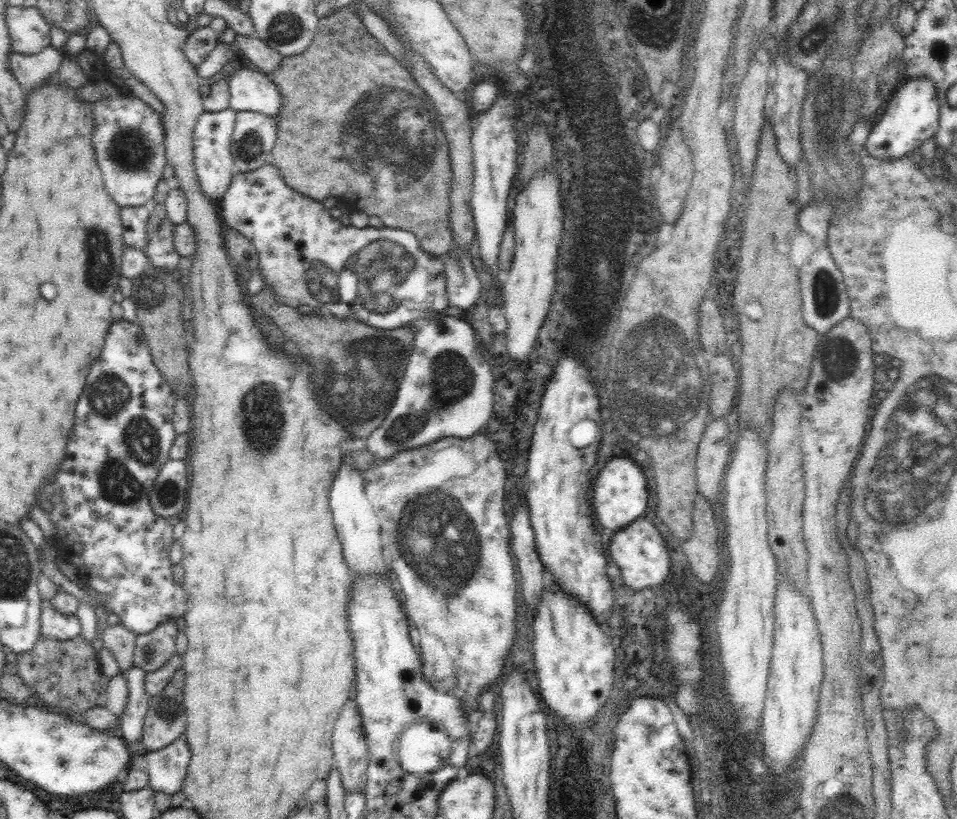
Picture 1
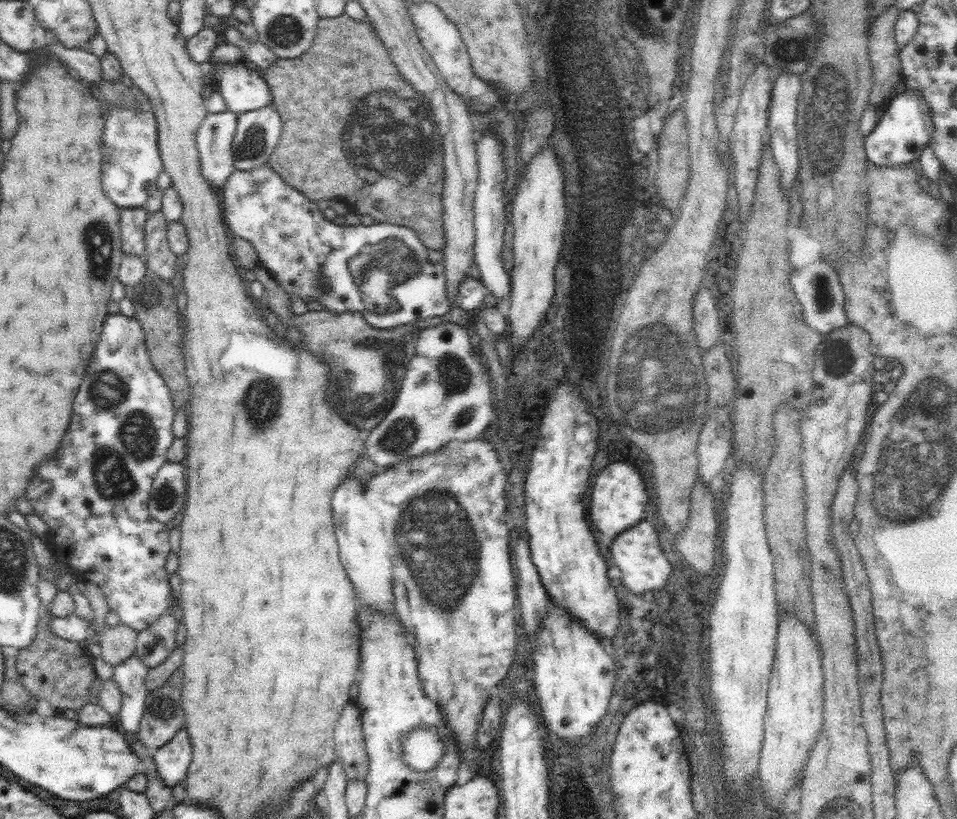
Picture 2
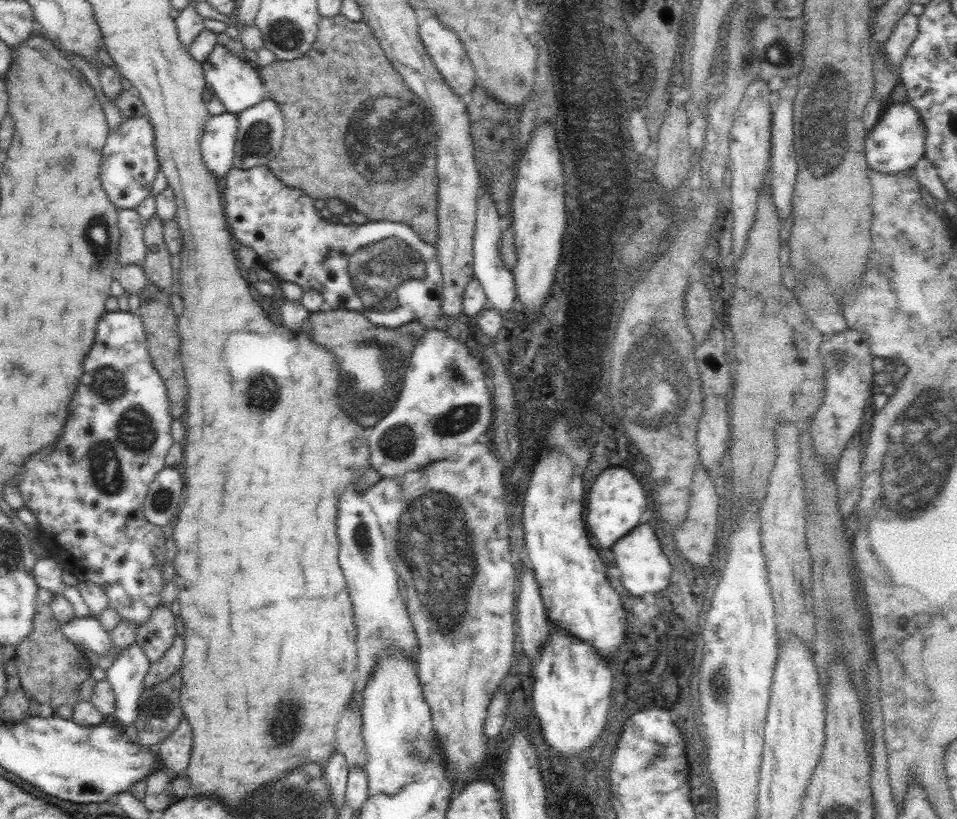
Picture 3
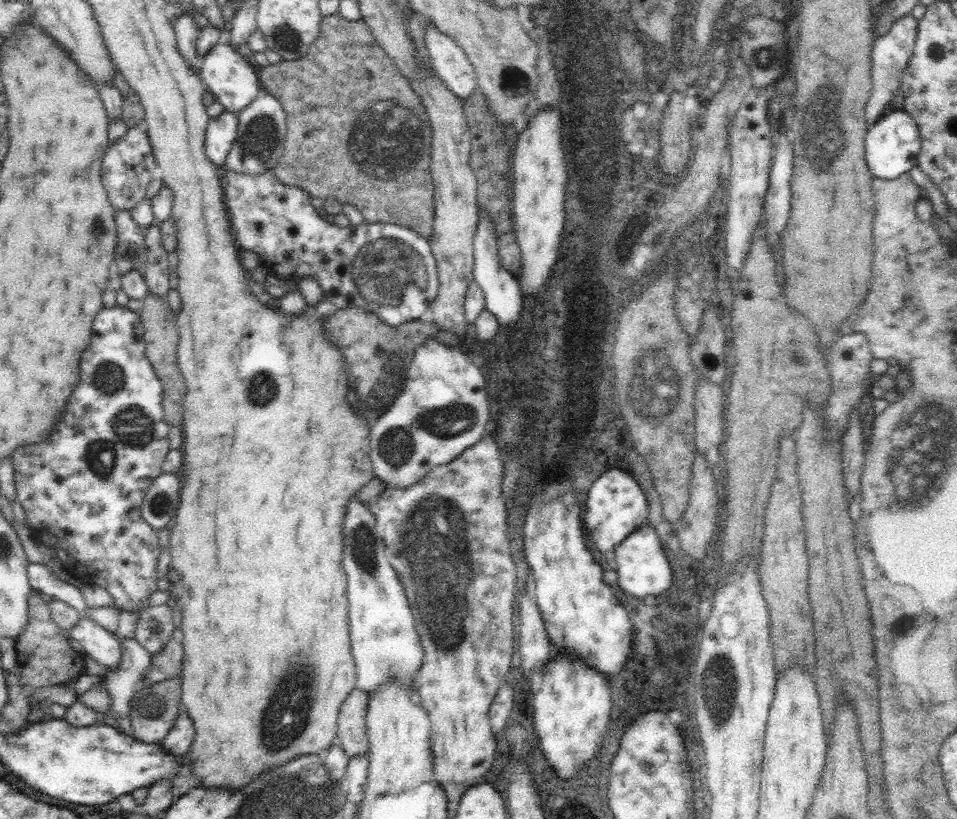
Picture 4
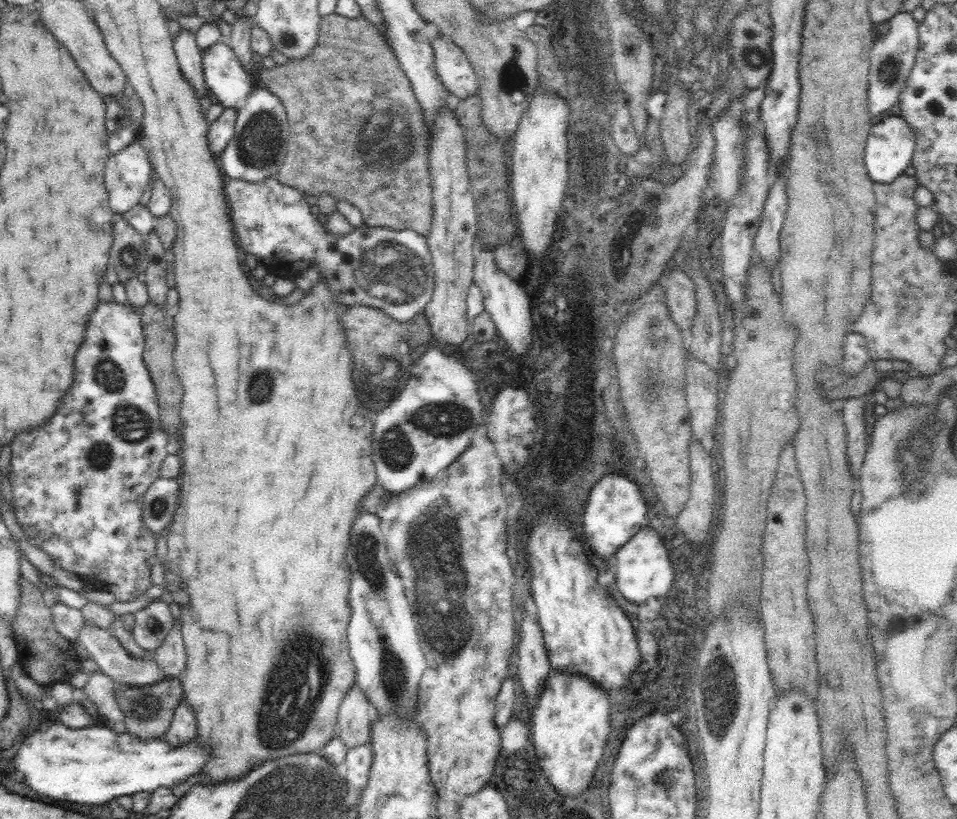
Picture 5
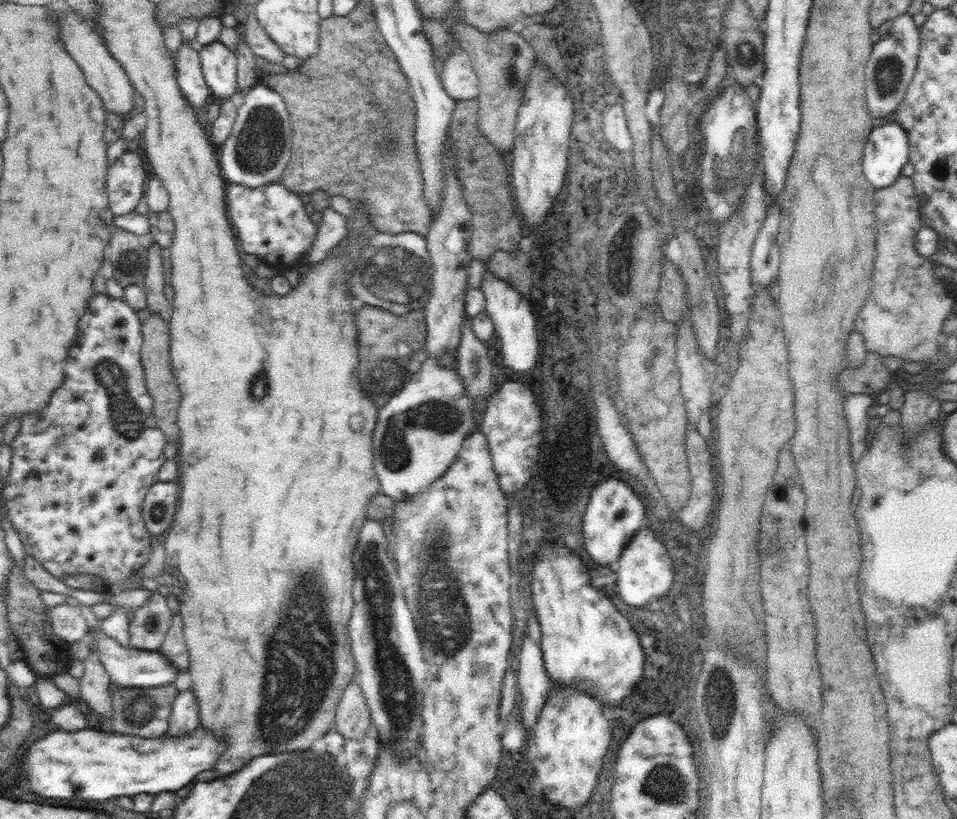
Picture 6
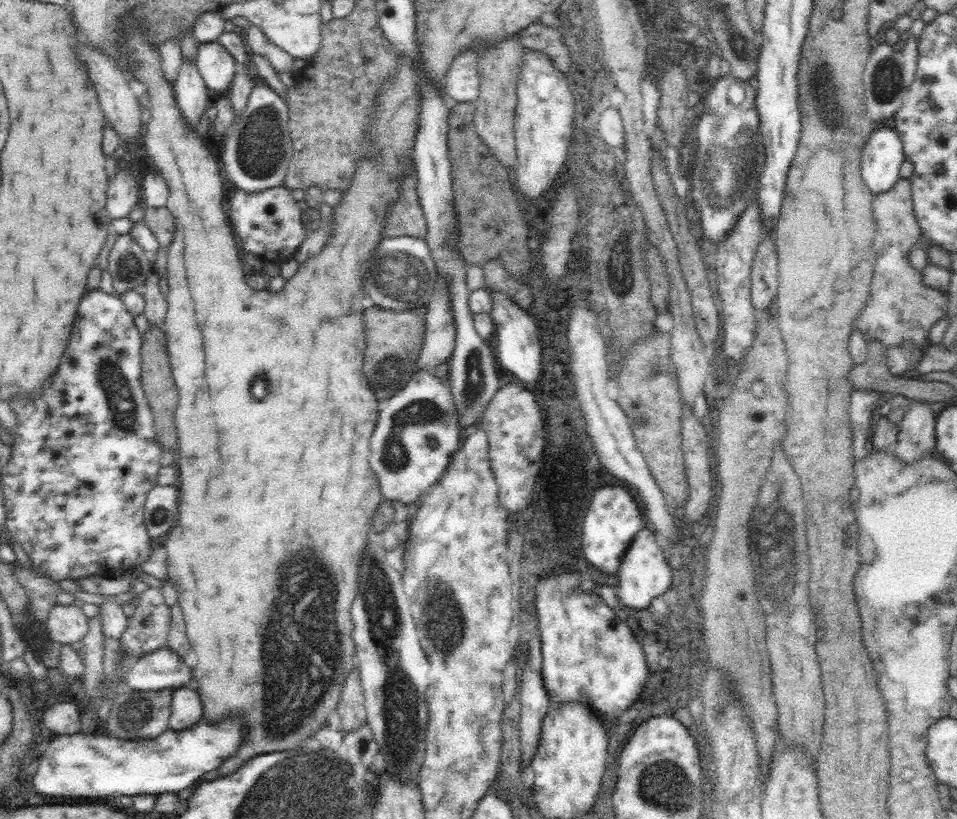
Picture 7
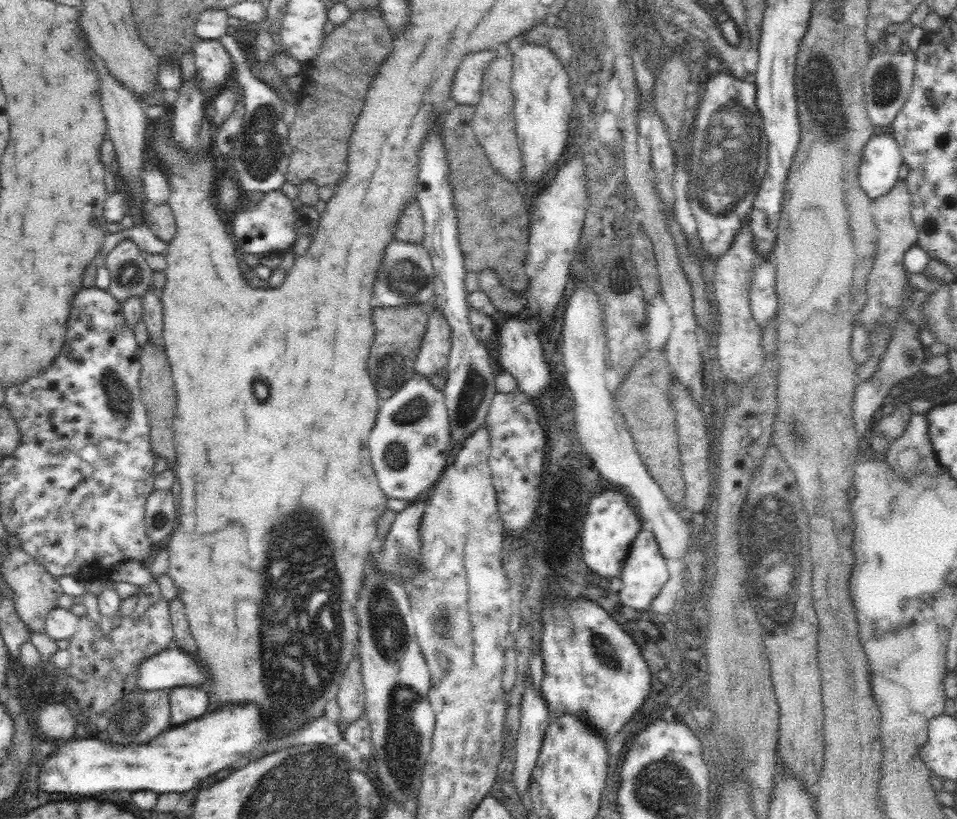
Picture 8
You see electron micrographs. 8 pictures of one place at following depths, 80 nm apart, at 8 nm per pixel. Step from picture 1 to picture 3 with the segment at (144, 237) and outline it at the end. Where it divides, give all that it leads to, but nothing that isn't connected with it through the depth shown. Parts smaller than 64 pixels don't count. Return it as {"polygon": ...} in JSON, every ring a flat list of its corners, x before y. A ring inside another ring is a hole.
{"polygon":[[135,209,118,210,118,228,120,229,120,265,145,263,146,246,143,237,143,224]]}

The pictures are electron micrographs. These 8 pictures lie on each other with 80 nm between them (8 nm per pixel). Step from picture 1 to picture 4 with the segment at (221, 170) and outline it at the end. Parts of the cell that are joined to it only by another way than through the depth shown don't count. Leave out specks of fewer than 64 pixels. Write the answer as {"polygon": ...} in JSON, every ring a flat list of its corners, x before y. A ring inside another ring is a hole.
{"polygon":[[224,112,212,117,205,135,205,152,208,160,218,168,225,168,225,161,237,138,239,114]]}

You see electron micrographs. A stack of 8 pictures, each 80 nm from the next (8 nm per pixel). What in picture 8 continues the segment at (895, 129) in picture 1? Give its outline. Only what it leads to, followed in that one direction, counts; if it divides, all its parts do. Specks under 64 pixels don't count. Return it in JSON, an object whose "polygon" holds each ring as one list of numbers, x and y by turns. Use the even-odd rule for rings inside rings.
{"polygon":[[873,134,864,148,859,166,862,190,876,200,896,185,900,178,898,169,903,163,902,154,894,134]]}

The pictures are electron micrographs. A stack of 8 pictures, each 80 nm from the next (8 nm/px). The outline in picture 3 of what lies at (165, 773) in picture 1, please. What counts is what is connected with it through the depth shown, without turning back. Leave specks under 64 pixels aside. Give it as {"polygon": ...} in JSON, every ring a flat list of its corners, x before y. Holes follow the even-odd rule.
{"polygon":[[182,717,179,725,172,732,172,735,159,744,156,756,159,758,162,769,169,772,173,778,186,772,192,750,192,728,188,724,189,720]]}

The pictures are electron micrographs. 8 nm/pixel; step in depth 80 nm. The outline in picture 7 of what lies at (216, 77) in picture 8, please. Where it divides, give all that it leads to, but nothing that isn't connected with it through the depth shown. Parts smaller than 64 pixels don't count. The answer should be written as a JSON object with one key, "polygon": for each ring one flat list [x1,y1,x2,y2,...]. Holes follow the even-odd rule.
{"polygon":[[218,40,201,43,195,65,202,75,205,85,221,95,228,95,228,86,235,73,235,58]]}

